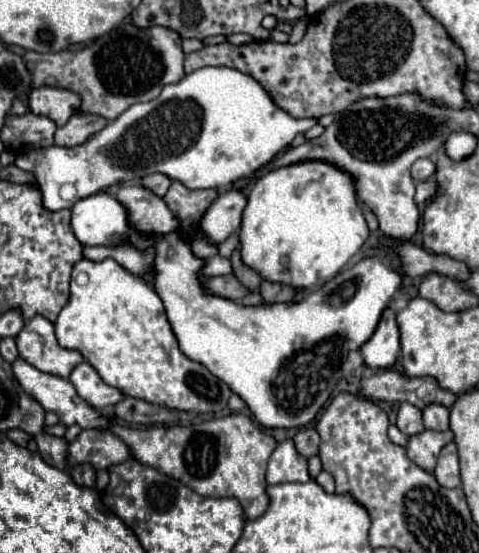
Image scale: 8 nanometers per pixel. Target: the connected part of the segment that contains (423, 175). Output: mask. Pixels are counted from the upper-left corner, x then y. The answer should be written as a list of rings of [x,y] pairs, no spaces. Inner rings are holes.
[[[418,158],[412,164],[412,178],[414,180],[426,180],[436,172],[436,164],[430,158]]]

